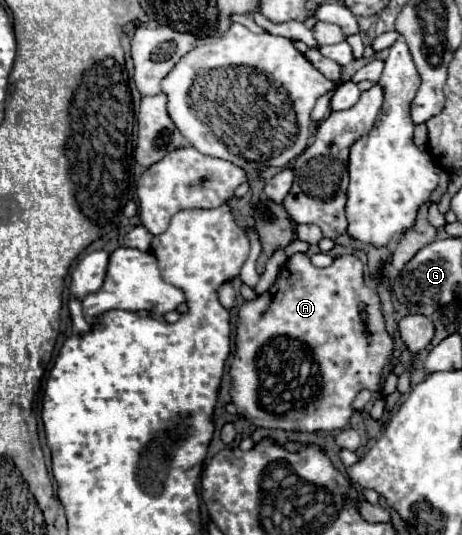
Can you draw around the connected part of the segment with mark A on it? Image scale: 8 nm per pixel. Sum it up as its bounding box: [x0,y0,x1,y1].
[230,253,394,431]

